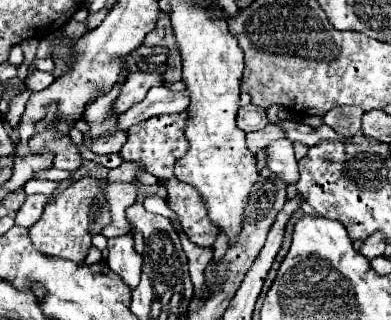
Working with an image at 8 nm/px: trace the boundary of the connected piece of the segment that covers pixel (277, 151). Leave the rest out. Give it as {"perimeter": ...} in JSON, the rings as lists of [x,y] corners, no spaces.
{"perimeter":[[[278,139],[266,147],[268,153],[268,169],[278,175],[284,183],[296,183],[300,179],[298,175],[298,161],[294,159],[292,141]]]}

